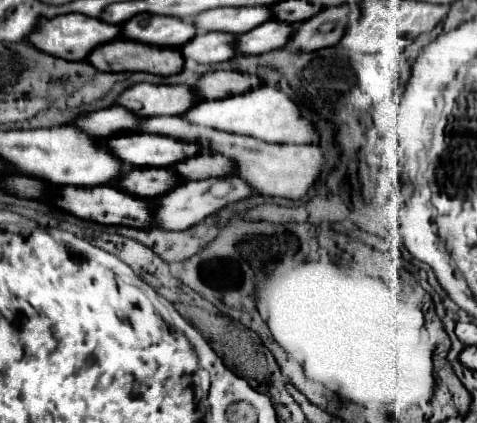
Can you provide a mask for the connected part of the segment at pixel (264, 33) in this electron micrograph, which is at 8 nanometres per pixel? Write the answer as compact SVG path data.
M262 23L248 33L236 37L236 53L238 55L260 55L264 51L272 51L284 47L290 39L292 25L286 23Z

